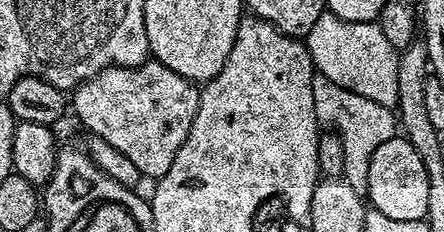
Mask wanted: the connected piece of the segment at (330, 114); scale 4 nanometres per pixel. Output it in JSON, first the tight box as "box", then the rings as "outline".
{"box":[313,74,399,193],"outline":[[[314,74],[313,96],[317,106],[318,120],[333,119],[335,134],[343,145],[343,178],[353,186],[353,190],[361,193],[367,185],[367,173],[371,165],[371,157],[383,141],[391,141],[398,134],[399,119],[390,108],[379,105],[367,97],[359,97],[359,93],[351,93],[339,85],[335,85],[327,77]]]}

